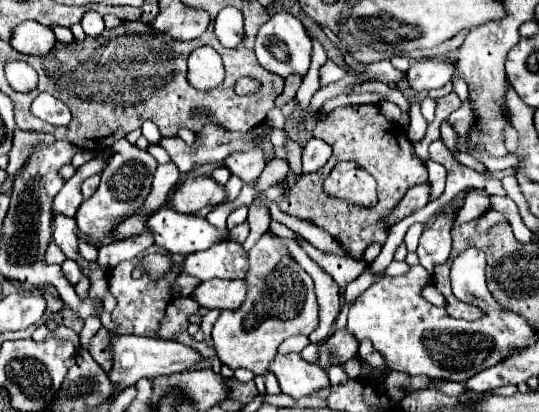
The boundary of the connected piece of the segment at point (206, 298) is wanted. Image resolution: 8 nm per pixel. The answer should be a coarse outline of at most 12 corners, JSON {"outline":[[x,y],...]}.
{"outline":[[210,279],[192,293],[206,309],[238,309],[246,299],[244,279]]}

